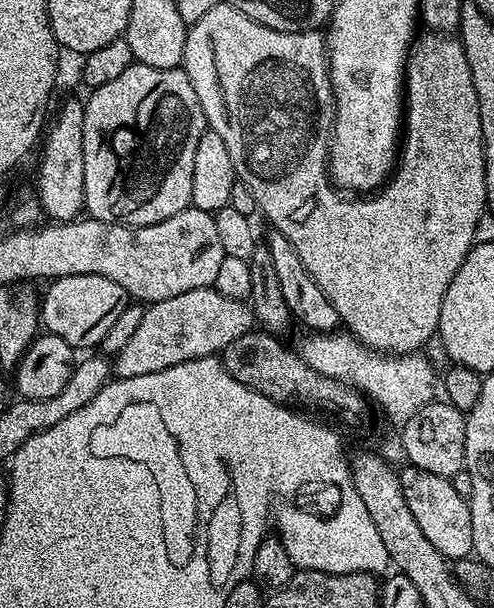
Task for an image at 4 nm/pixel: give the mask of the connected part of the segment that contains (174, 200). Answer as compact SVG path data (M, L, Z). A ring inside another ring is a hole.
M132 63L118 78L87 93L82 158L86 162L84 206L94 220L111 224L153 224L174 218L192 202L194 150L206 130L204 111L183 67L155 68Z

